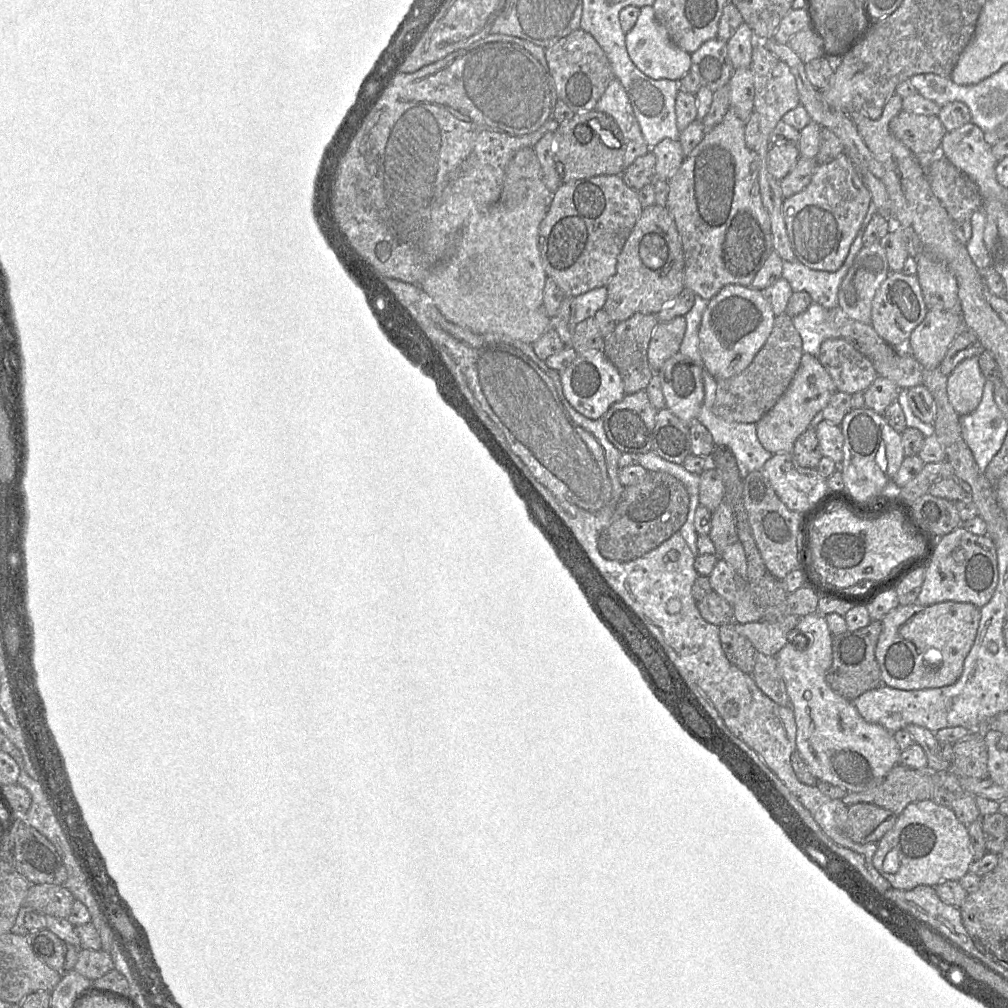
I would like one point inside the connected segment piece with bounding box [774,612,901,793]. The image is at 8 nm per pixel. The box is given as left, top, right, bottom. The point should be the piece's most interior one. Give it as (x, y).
(841, 748)

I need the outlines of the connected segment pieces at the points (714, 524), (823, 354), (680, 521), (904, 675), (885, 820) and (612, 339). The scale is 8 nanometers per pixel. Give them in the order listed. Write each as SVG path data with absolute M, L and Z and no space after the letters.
M723 500L712 512L711 527L708 536L713 542L716 554L719 557L727 546L738 541L735 516L726 500Z
M843 338L823 341L818 359L832 378L837 392L849 395L864 392L878 376L871 361Z
M648 471L637 484L624 487L612 522L599 536L599 551L608 559L636 559L680 531L686 521L688 509L689 494L679 479L664 471Z
M944 601L932 605L915 602L896 606L881 619L882 631L875 649L882 684L902 690L954 684L962 674L980 619L980 608L966 602Z
M869 803L848 806L844 833L860 844L879 840L894 826L897 816L890 810Z
M635 313L628 319L618 322L613 332L604 339L603 352L618 369L625 394L646 390L655 374L648 362L648 347L658 322L656 314Z

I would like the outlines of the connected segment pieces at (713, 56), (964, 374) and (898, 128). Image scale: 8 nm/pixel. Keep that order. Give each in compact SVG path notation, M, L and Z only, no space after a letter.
M717 37L704 42L691 54L690 72L697 76L701 86L713 92L728 84L733 70L727 41Z
M978 355L962 361L948 376L948 400L959 416L970 414L978 407L985 382Z
M900 111L889 123L890 132L916 154L939 154L946 130L938 116Z

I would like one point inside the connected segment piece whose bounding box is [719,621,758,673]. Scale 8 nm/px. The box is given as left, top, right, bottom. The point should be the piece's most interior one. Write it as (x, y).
(738, 649)

